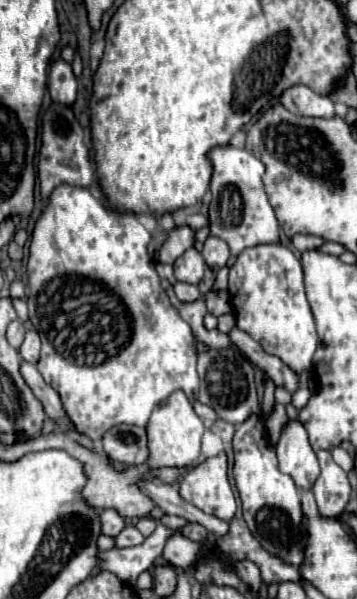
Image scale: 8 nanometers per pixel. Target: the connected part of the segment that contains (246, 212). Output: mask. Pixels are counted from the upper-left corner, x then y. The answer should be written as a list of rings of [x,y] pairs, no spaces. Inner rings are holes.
[[[228,144],[212,148],[208,152],[208,160],[212,162],[212,178],[210,178],[212,202],[208,208],[210,234],[224,238],[224,242],[228,242],[232,250],[232,256],[238,256],[244,248],[250,246],[280,242],[280,228],[262,184],[264,164],[260,162],[260,158],[244,148],[234,148]],[[218,210],[220,210],[220,224],[218,224]]]

